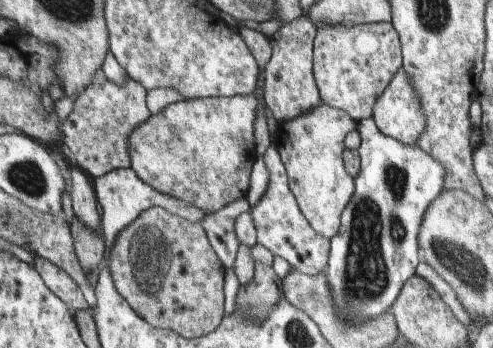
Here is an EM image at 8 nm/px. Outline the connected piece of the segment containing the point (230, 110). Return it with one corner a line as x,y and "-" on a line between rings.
253,93
249,96
185,99
169,104
157,114
150,114
149,118
136,126
127,137
130,169
147,186
167,196
181,199
209,213
218,211
229,202
245,197
247,192
251,166
256,158
253,122
259,104
261,100
257,100

